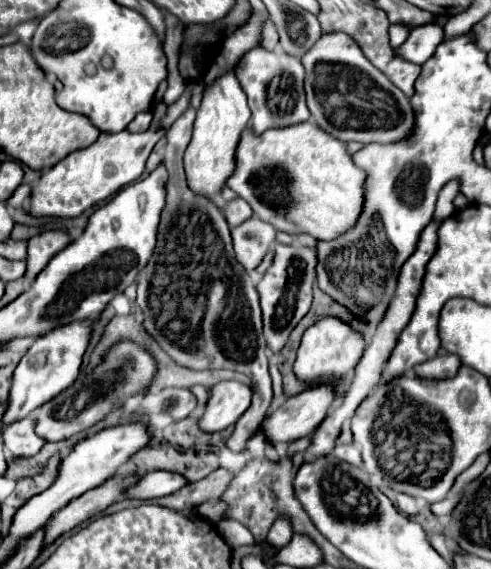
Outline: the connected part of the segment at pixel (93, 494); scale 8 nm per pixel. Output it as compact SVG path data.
M110 478L106 484L94 490L88 490L80 498L68 502L60 512L56 512L44 528L44 546L50 546L64 530L68 532L80 522L108 508L118 496L122 496L122 488L118 484L120 484L120 478Z

